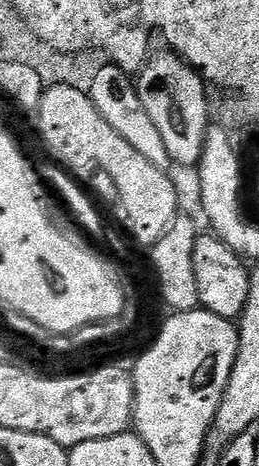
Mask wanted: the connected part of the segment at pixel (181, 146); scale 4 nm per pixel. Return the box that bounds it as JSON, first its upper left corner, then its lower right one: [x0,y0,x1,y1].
[136,51,211,166]

